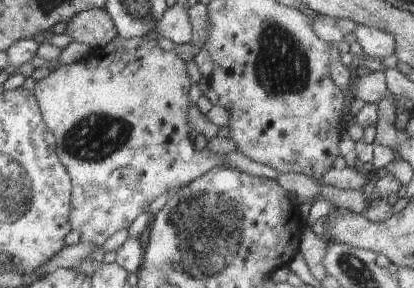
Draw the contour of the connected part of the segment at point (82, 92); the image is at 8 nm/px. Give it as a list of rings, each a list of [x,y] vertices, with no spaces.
[[[116,35],[106,46],[91,49],[88,60],[82,59],[71,64],[60,65],[57,70],[52,71],[47,77],[38,81],[32,90],[39,104],[42,118],[56,141],[56,154],[60,162],[67,168],[71,178],[71,211],[69,214],[69,225],[71,232],[78,234],[80,243],[88,243],[95,247],[102,248],[102,245],[112,234],[116,234],[122,228],[129,226],[140,216],[149,210],[150,204],[171,191],[174,192],[180,187],[190,184],[193,180],[199,179],[205,172],[214,167],[228,167],[226,155],[214,152],[208,147],[197,149],[195,140],[190,137],[192,131],[189,125],[188,109],[191,105],[189,101],[189,88],[191,80],[188,76],[187,63],[174,53],[174,51],[164,51],[156,40],[144,38],[127,39]]]

